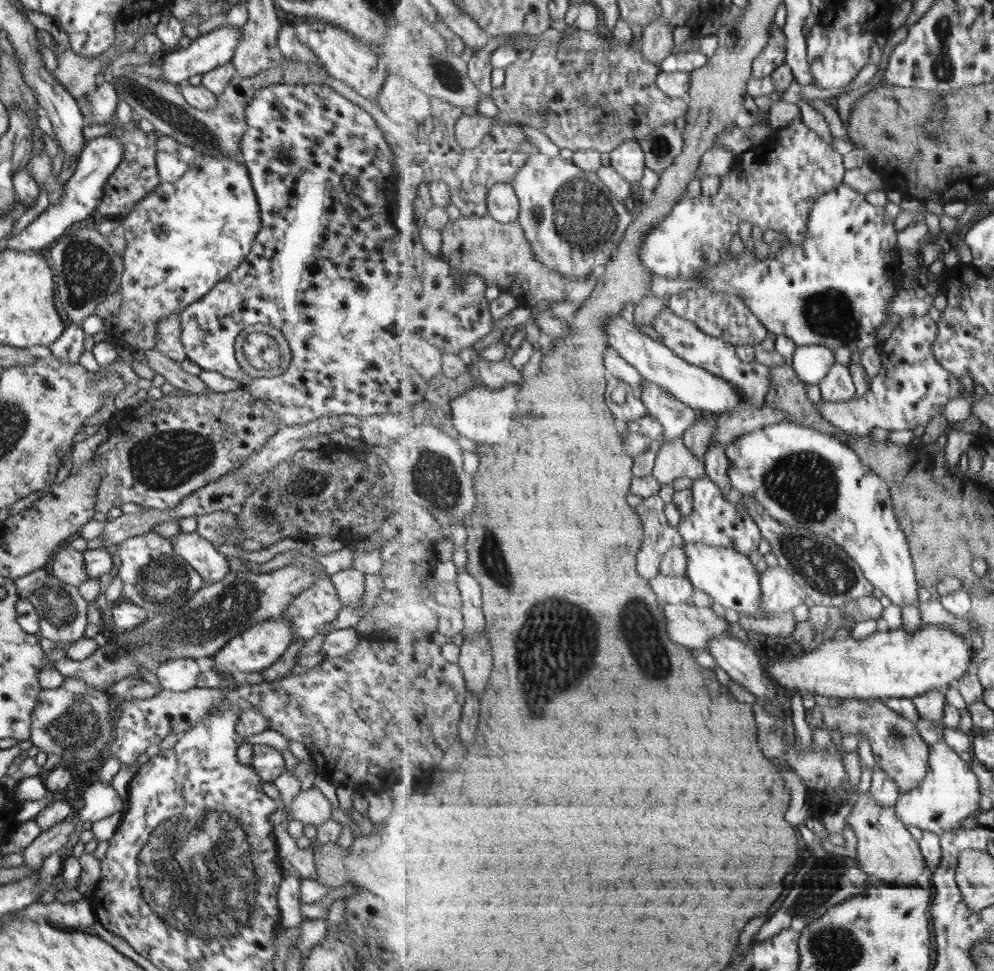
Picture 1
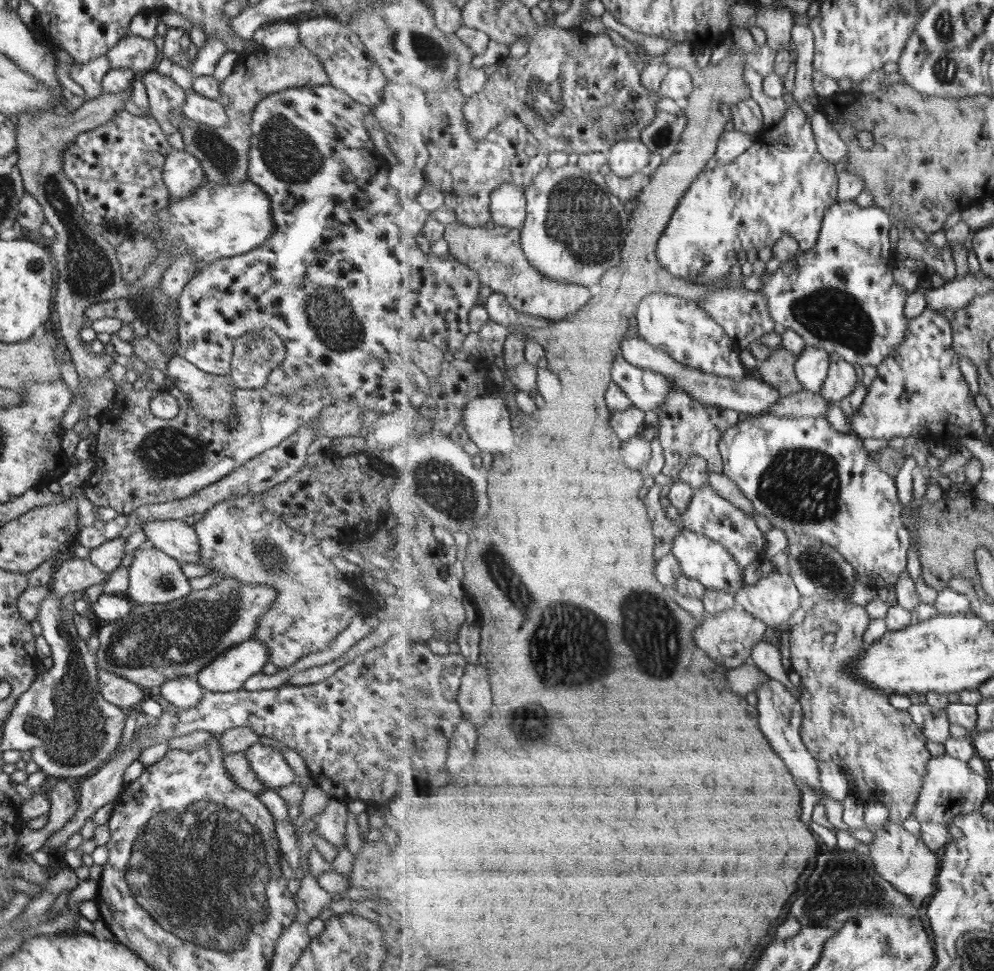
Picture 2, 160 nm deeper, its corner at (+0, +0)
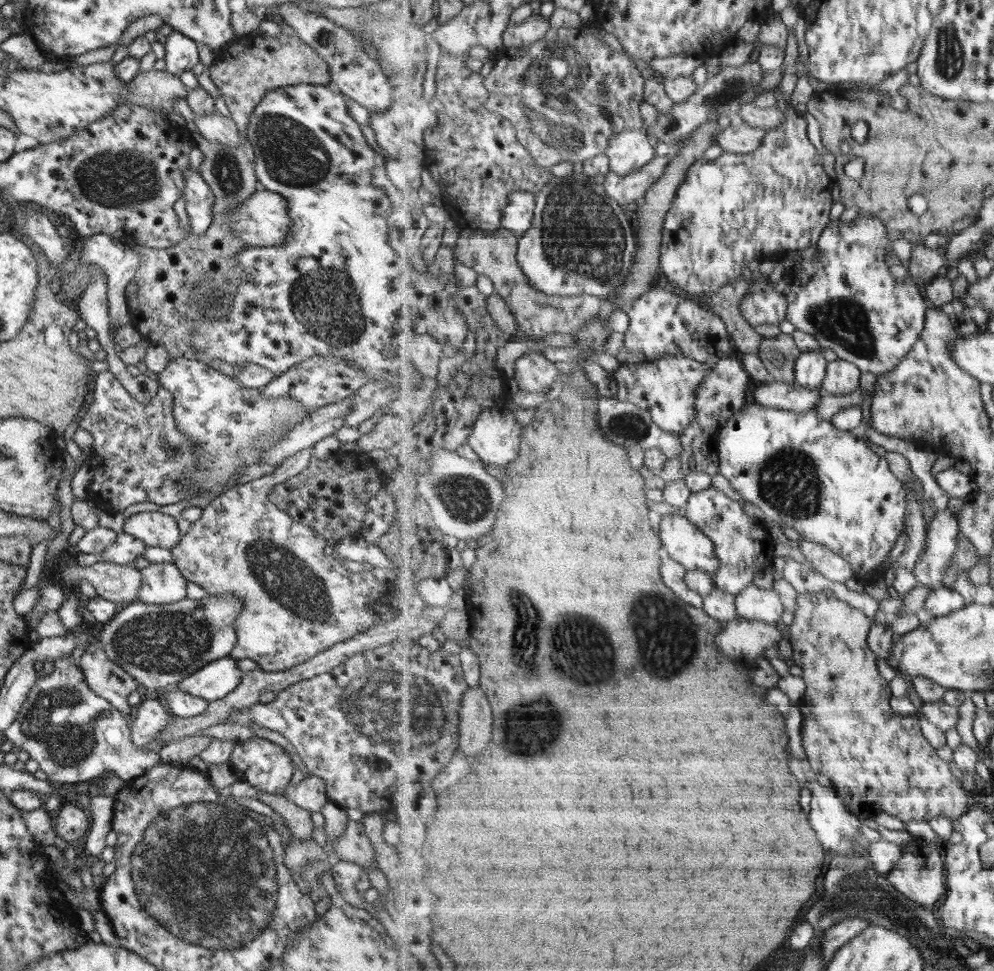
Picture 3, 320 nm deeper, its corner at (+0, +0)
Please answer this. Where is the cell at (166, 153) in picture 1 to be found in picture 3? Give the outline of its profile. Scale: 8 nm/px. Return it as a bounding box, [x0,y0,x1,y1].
[181,168,215,235]

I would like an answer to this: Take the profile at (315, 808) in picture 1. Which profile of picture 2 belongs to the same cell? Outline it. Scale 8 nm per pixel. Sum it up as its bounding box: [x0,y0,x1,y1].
[313,797,346,850]

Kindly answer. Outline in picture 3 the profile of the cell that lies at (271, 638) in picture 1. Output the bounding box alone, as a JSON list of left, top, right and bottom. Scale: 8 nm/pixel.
[172,656,241,701]

